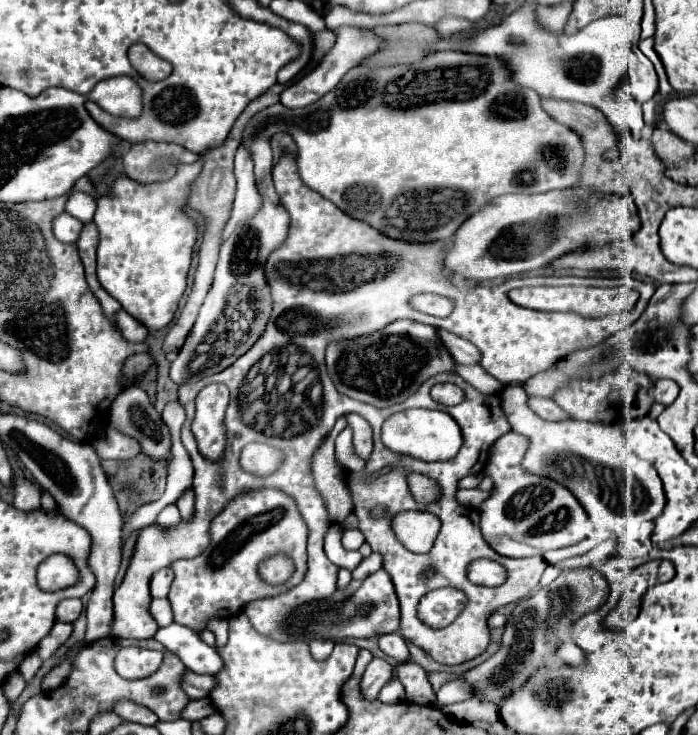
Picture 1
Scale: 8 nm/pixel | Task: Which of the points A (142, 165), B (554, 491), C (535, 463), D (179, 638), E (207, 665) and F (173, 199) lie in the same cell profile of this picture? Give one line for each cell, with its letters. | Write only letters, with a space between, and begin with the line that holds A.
A
B
C
D E
F

